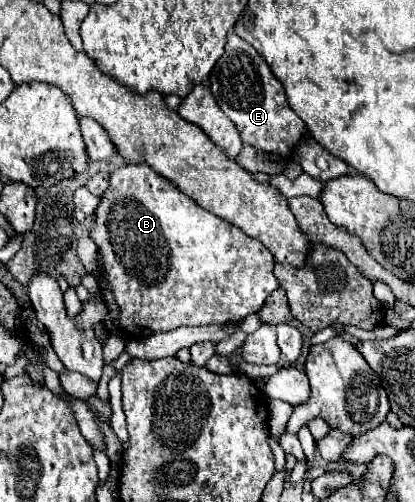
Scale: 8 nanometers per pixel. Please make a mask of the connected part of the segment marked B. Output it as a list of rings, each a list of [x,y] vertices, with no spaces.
[[[128,164],[116,172],[112,172],[110,176],[110,186],[102,196],[102,204],[96,210],[96,220],[94,220],[94,230],[90,232],[92,240],[100,246],[104,262],[106,262],[106,270],[108,270],[108,282],[114,290],[116,302],[122,310],[122,318],[120,322],[124,324],[126,332],[130,336],[148,336],[154,332],[168,332],[180,326],[206,326],[206,324],[228,324],[228,322],[240,322],[242,318],[246,318],[248,314],[258,312],[266,298],[278,288],[278,280],[272,274],[274,268],[274,258],[272,254],[260,244],[260,240],[250,238],[248,234],[244,234],[240,228],[232,226],[230,222],[218,218],[216,214],[204,210],[202,206],[198,206],[190,196],[184,196],[170,180],[164,180],[160,174],[156,174],[152,168],[148,168],[148,164]]]

